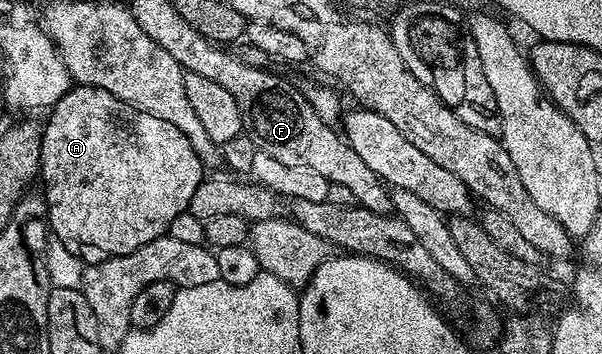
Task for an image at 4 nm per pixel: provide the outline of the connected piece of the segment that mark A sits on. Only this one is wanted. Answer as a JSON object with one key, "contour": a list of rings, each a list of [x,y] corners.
{"contour":[[[77,84],[71,85],[70,91],[49,111],[48,117],[50,119],[42,126],[40,186],[42,182],[43,188],[41,187],[41,189],[44,191],[46,200],[46,218],[48,223],[50,222],[50,230],[54,233],[53,237],[60,244],[64,244],[64,248],[68,248],[68,252],[72,252],[72,256],[81,258],[83,263],[89,264],[102,262],[105,258],[115,258],[117,254],[136,252],[136,248],[163,237],[172,224],[172,220],[176,219],[176,216],[180,216],[181,213],[189,211],[192,196],[195,195],[196,188],[200,188],[204,177],[204,171],[202,171],[204,163],[202,157],[192,148],[192,144],[188,144],[188,136],[184,136],[184,132],[180,132],[180,128],[176,128],[176,124],[168,124],[168,120],[160,120],[160,116],[152,116],[148,112],[124,104],[124,100],[112,96],[112,92],[104,92],[104,88],[92,88]]]}

